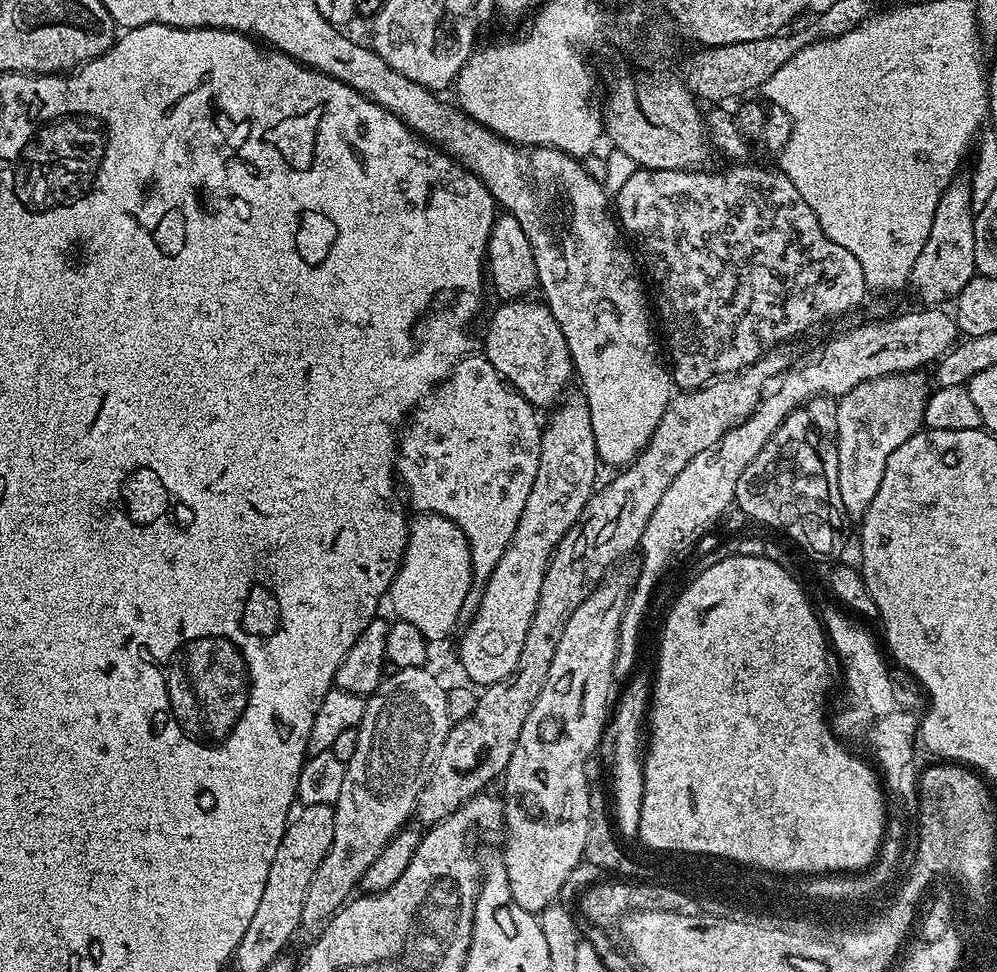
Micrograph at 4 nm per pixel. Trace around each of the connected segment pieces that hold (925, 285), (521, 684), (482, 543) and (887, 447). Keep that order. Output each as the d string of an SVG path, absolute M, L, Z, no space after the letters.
M957 178L946 186L942 198L938 198L938 208L934 210L934 222L930 222L930 238L918 254L910 277L910 288L924 299L928 306L936 306L940 300L951 301L977 275L974 262L974 201L972 186L967 179Z
M784 350L765 352L748 368L717 378L703 388L677 391L643 452L633 463L617 471L616 477L605 488L604 485L597 487L592 493L578 522L560 539L552 561L548 563L532 625L526 634L526 642L522 642L522 654L518 654L518 666L507 680L487 685L476 697L474 714L455 721L449 730L434 762L433 772L416 799L414 820L417 825L425 829L434 827L459 810L467 800L481 795L491 780L499 781L503 777L510 754L514 754L514 746L518 746L518 734L522 734L526 717L530 715L538 694L542 694L554 650L558 650L570 614L586 602L588 595L619 565L616 563L627 552L635 553L639 549L646 522L650 522L650 514L654 514L654 506L662 502L666 486L682 474L686 462L702 454L702 450L710 450L710 446L717 444L733 424L746 419L758 406L765 389L781 373L788 371L790 359L780 351Z
M469 354L456 363L456 369L441 384L436 385L422 406L408 417L399 433L394 472L407 503L411 507L413 504L417 513L433 512L457 524L472 551L472 585L466 590L466 598L460 607L461 621L474 618L482 602L486 582L494 572L494 566L498 566L498 558L506 552L510 538L514 538L518 518L522 518L526 498L530 498L530 490L538 474L542 431L542 420L536 416L539 415L532 403L503 380L483 354Z
M917 370L880 376L877 380L854 386L854 390L839 397L834 447L838 458L838 495L842 497L844 515L849 521L863 520L866 510L870 510L870 502L874 502L874 494L878 494L878 485L882 482L882 474L886 474L890 454L921 431L930 395L924 374Z

